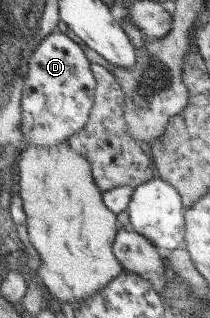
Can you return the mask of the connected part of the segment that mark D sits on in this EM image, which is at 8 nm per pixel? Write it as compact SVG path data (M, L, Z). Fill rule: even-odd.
M55 31L37 47L29 62L29 77L23 94L24 143L37 146L62 144L90 119L97 100L97 79L82 45L62 31Z

